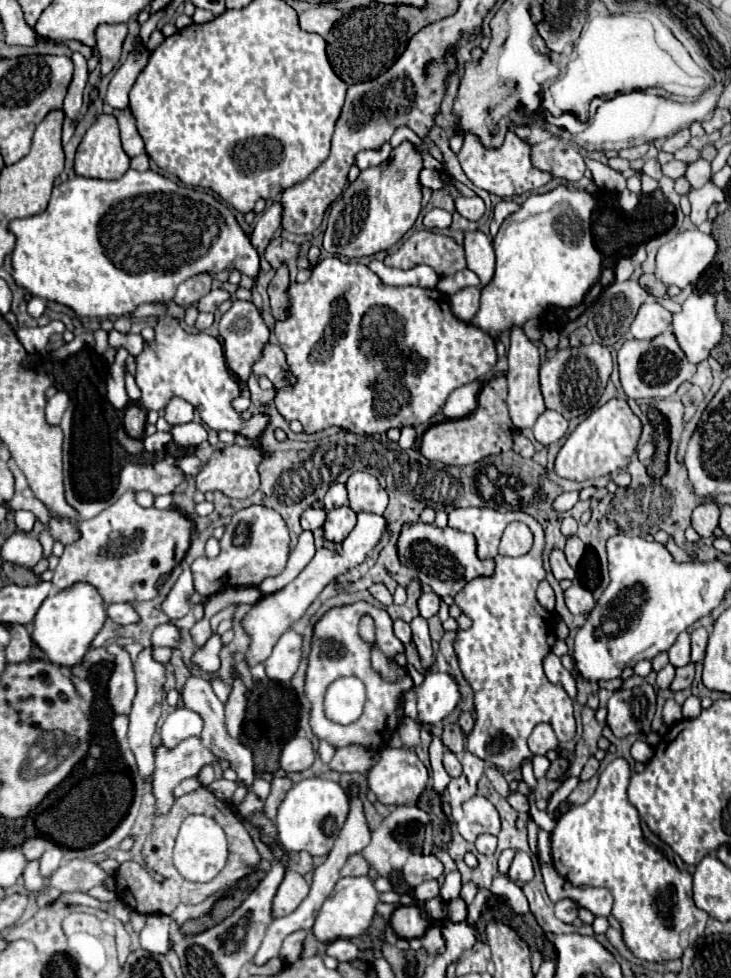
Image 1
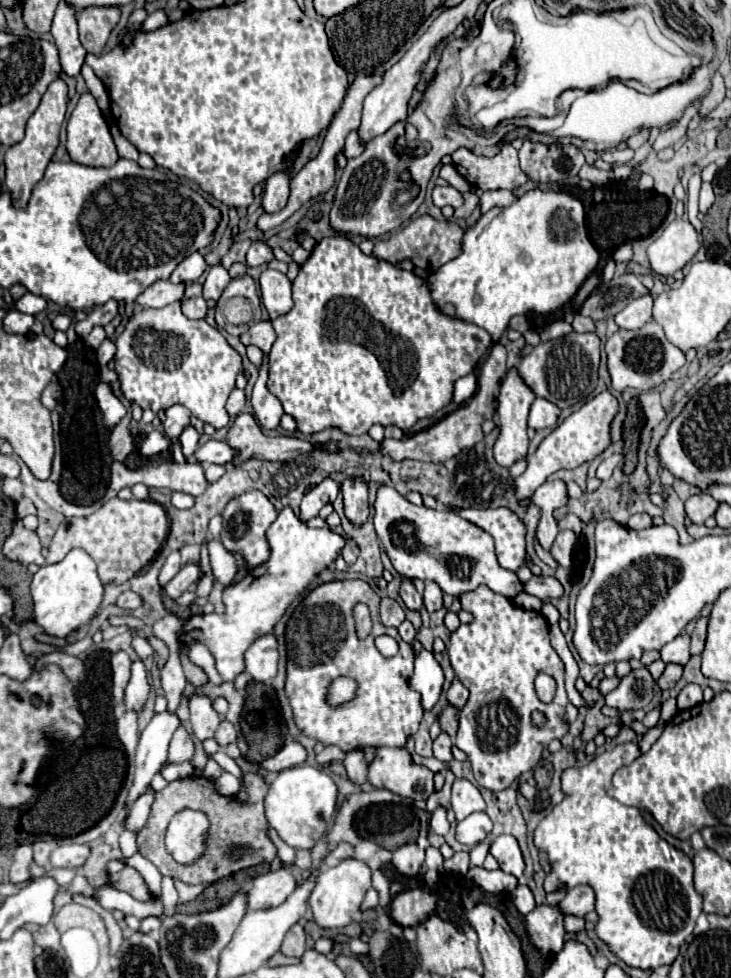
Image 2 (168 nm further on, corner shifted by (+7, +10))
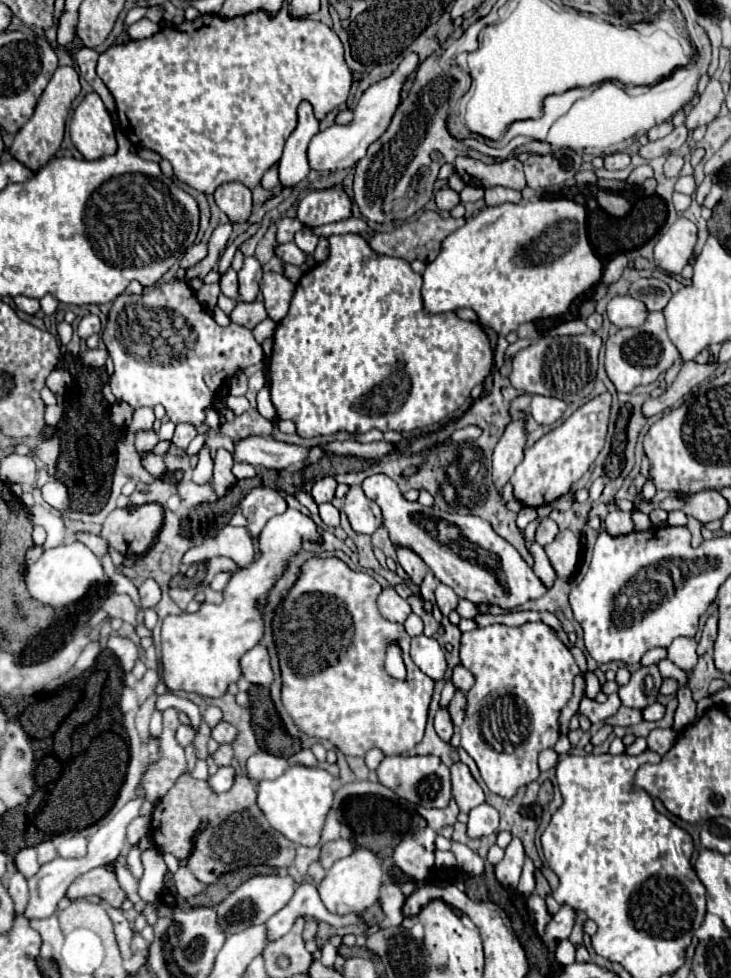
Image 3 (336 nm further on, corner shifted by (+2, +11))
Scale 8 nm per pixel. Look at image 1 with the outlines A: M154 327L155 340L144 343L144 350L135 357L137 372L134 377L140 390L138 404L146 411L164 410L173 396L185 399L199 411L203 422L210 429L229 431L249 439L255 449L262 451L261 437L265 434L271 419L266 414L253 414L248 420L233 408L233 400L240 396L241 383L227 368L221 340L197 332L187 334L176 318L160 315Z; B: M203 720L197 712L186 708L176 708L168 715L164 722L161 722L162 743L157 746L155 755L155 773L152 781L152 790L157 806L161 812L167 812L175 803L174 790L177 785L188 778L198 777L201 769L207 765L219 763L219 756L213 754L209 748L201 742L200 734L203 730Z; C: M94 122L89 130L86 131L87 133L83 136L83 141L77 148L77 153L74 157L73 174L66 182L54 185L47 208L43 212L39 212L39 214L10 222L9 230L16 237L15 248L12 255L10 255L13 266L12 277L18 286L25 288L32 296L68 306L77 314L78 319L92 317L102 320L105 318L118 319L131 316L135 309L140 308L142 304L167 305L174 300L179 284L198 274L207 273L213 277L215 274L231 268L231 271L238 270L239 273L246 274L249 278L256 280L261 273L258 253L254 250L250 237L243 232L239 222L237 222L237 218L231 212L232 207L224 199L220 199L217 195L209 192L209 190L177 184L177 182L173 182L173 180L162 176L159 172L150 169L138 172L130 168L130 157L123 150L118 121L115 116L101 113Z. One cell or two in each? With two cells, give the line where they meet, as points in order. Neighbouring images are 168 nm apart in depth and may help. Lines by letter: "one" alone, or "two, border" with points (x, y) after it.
A: one
B: two, border (199, 737), (186, 737), (173, 747), (167, 747), (162, 742)
C: two, border (129, 169), (115, 179), (99, 179), (73, 174)

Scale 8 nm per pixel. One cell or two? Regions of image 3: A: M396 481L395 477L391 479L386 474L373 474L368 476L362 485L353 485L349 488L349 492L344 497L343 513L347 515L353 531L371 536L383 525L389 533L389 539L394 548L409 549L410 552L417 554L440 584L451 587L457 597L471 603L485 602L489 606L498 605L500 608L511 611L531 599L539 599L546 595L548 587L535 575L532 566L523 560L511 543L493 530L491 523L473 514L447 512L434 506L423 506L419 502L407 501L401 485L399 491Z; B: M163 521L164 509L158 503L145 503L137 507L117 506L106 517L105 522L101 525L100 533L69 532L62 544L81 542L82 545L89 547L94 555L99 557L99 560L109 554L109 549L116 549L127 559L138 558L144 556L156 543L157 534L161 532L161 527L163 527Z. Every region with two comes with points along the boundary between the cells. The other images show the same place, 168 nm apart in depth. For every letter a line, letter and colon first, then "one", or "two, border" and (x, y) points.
A: two, border (360, 486), (379, 507), (382, 524)
B: one

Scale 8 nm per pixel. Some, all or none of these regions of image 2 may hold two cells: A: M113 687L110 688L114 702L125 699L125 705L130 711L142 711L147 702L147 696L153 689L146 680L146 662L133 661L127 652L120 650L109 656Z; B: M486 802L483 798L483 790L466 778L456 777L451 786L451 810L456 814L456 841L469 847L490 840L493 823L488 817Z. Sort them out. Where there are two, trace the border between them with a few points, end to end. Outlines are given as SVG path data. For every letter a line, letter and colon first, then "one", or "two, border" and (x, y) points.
A: two, border (132, 660), (130, 676), (124, 689), (125, 698)
B: two, border (484, 811), (473, 811), (457, 821)

